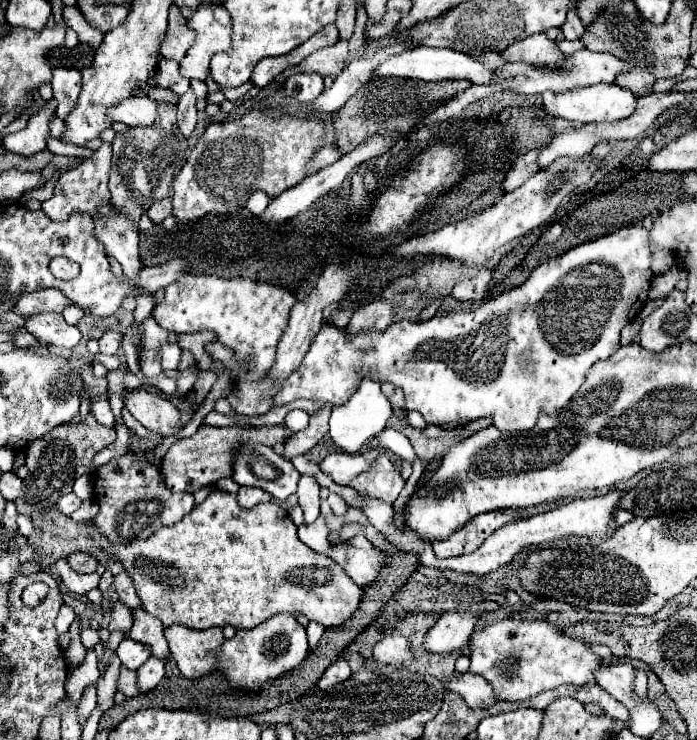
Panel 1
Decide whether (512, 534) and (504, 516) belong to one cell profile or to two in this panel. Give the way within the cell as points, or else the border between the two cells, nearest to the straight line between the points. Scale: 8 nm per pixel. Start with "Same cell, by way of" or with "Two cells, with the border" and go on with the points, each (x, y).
Two cells, with the border (462, 555), (474, 553), (481, 547), (482, 542), (491, 536), (491, 533), (500, 529), (503, 525), (514, 524), (514, 522), (526, 519)

